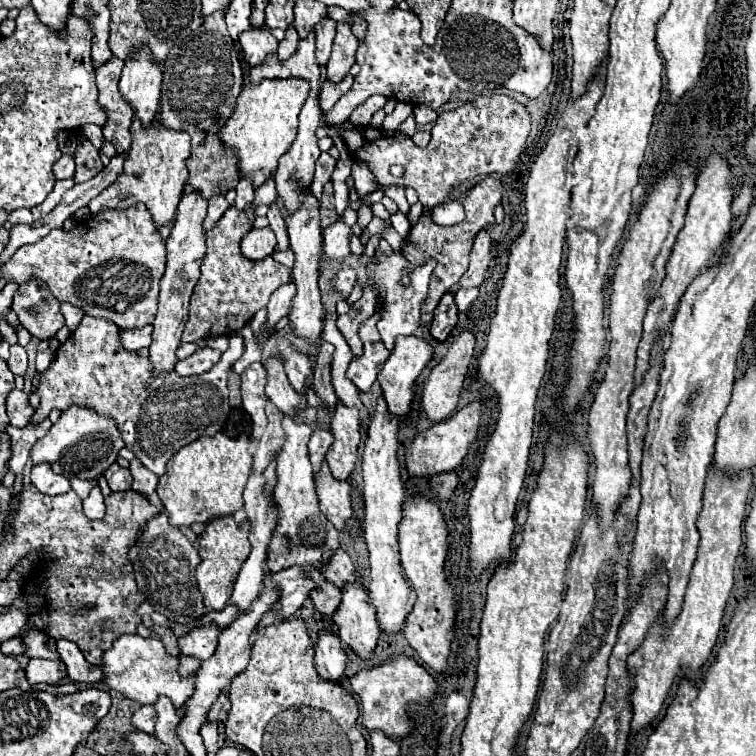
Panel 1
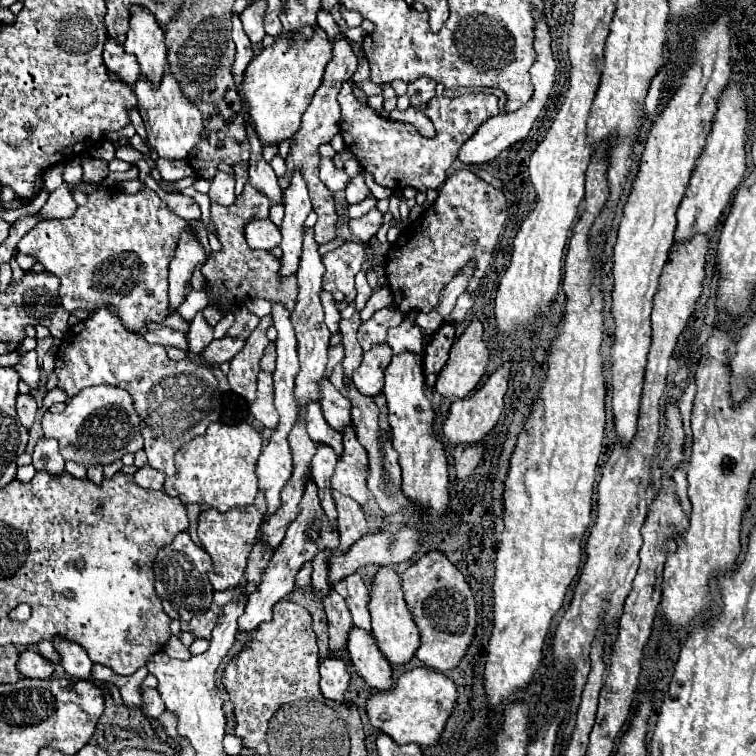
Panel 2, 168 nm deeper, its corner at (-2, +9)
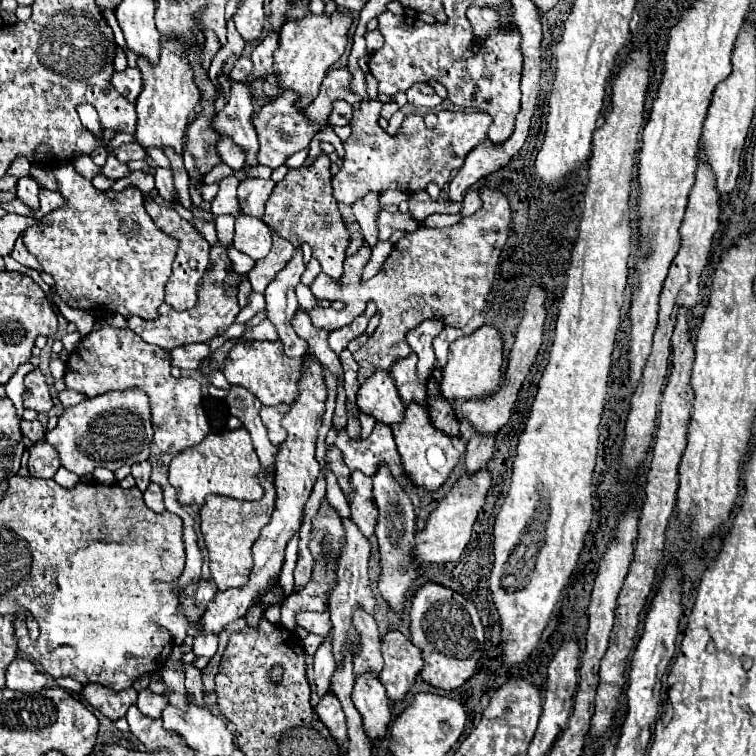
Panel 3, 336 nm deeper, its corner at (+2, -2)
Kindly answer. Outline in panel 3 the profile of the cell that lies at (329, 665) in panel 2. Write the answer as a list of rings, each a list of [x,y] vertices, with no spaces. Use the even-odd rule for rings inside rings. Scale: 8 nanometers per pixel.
[[[327,693],[315,707],[315,713],[317,713],[319,721],[331,731],[333,739],[339,743],[339,749],[343,753],[343,745],[347,741],[347,731],[345,731],[345,713],[341,709],[339,699],[335,699],[333,693]]]

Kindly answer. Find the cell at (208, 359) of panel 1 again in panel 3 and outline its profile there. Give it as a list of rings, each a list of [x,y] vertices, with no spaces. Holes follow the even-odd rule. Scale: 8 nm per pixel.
[[[253,340],[247,343],[239,343],[231,349],[223,373],[233,385],[245,387],[249,393],[257,395],[263,405],[277,405],[287,403],[291,405],[299,397],[297,383],[303,373],[305,359],[291,359],[283,355],[283,343],[281,341]]]

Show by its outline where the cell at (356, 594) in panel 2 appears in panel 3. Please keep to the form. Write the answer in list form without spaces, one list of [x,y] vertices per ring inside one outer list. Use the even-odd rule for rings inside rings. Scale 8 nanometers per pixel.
[[[363,609],[355,611],[353,623],[355,623],[355,629],[361,631],[361,649],[353,661],[355,677],[359,677],[363,673],[373,673],[375,677],[379,677],[379,671],[383,669],[383,657],[379,651],[381,639],[379,639],[377,623],[375,623],[373,615],[367,615]]]

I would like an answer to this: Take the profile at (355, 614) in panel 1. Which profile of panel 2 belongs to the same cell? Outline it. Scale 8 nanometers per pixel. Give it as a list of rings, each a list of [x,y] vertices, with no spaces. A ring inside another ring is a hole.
[[[353,626],[347,638],[347,650],[357,674],[365,678],[371,688],[383,692],[393,686],[391,664],[379,652],[379,644],[375,644],[373,632],[363,632],[361,628]]]

